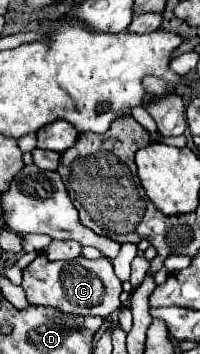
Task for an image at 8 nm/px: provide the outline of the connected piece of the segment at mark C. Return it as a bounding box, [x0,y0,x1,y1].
[21,253,121,317]

